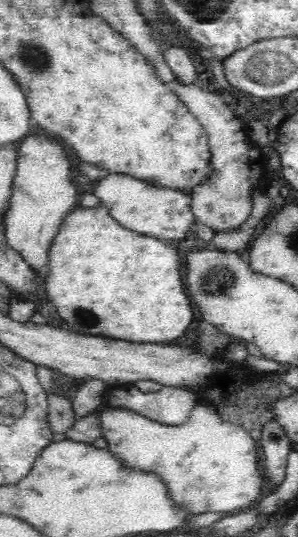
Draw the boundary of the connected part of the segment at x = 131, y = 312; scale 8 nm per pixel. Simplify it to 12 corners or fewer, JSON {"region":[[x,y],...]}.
{"region":[[71,211],[45,293],[73,331],[151,344],[193,322],[177,250]]}

